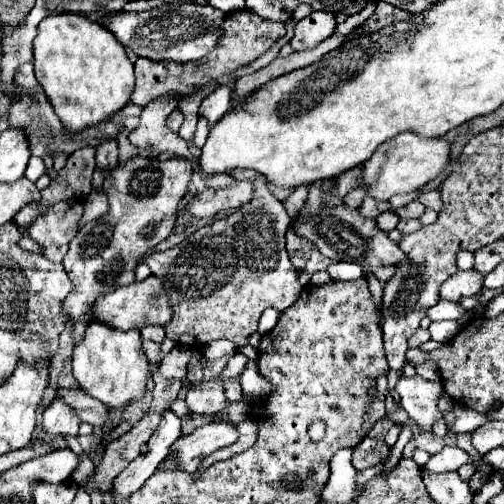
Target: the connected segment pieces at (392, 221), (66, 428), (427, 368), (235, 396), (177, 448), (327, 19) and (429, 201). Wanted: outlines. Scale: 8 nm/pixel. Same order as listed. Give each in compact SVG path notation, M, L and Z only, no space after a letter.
M384 211L384 213L380 213L376 217L376 221L380 223L382 231L392 231L392 229L396 229L396 223L400 221L400 217L396 213L392 213L392 211Z
M54 399L42 415L42 425L52 435L78 435L80 417L62 399Z
M426 361L426 363L416 365L416 373L418 373L420 377L424 377L424 379L430 379L430 381L440 379L440 375L438 375L438 367L436 367L434 361Z
M218 376L216 380L223 385L225 395L230 401L239 401L244 398L239 377L224 380L221 376Z
M214 421L214 423L208 423L204 427L198 427L196 431L192 431L192 435L186 435L186 437L180 437L174 445L172 445L172 451L170 453L176 453L176 459L182 463L182 469L188 471L188 473L194 473L198 463L208 457L210 453L214 453L216 449L220 447L228 447L232 445L234 441L238 439L238 427L236 423L230 423L230 421Z
M312 11L308 17L300 19L294 27L294 37L292 37L292 47L294 51L306 51L326 39L328 35L334 33L336 29L336 17L334 13L328 11Z
M426 191L424 195L420 195L420 203L424 207L430 207L434 211L440 211L442 207L442 197L440 197L440 191Z

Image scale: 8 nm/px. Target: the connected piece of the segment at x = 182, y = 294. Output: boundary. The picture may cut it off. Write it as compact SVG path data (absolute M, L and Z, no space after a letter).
M264 183L264 199L252 199L238 211L216 219L214 223L198 229L180 245L162 251L162 253L148 253L146 263L156 277L162 279L168 287L170 303L174 309L174 317L170 323L164 325L166 337L184 343L184 337L192 337L192 343L206 345L210 341L228 339L236 345L248 345L248 337L258 331L258 319L264 309L274 307L280 313L286 311L290 305L296 303L302 285L298 283L298 271L294 269L288 253L286 253L286 231L290 227L290 217Z

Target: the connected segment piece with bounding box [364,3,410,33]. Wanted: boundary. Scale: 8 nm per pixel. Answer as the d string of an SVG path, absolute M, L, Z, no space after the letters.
M378 3L376 11L370 15L370 19L366 21L364 25L364 33L374 33L374 31L380 31L382 27L394 23L394 21L402 21L402 19L408 19L410 13L406 11L400 11L388 3Z

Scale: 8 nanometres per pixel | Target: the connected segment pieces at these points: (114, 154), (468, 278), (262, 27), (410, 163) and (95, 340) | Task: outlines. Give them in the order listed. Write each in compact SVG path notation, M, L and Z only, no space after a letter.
M108 139L108 141L102 141L96 149L96 163L98 167L106 169L106 175L118 167L118 141L116 139Z
M476 269L458 271L456 275L452 275L442 283L440 297L450 301L460 301L464 297L476 295L482 291L482 281L484 281L484 275L480 275Z
M248 9L226 15L224 23L220 25L220 31L222 31L222 35L220 35L214 51L198 61L188 61L188 63L160 61L158 63L152 59L138 57L138 61L134 65L136 67L136 85L134 85L134 93L132 93L130 101L136 105L146 105L154 99L160 99L162 95L174 95L180 99L180 97L188 97L188 95L194 95L194 93L206 89L210 83L216 83L216 87L228 85L234 95L236 81L238 81L234 77L234 71L250 65L254 59L258 59L260 55L270 51L272 45L286 35L284 23L262 19L260 15L256 15Z
M404 131L388 139L364 163L364 185L370 187L368 195L382 201L390 199L396 193L410 193L424 187L448 167L450 149L452 143L446 137L424 137L412 131Z
M96 319L90 321L82 343L74 349L72 369L80 387L92 397L100 399L110 409L122 407L132 399L140 399L146 391L146 379L150 375L150 365L142 351L140 331L116 331L114 327Z

